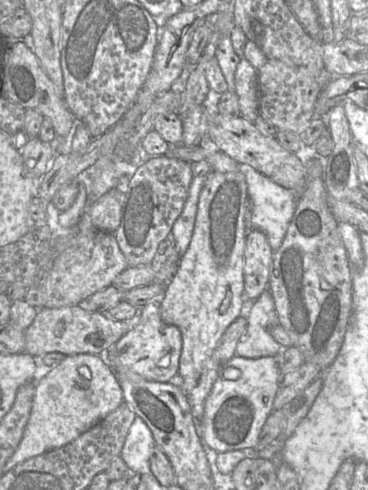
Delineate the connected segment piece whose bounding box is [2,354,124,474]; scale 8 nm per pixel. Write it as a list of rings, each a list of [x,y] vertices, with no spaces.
[[[66,355],[36,383],[31,412],[23,436],[5,463],[2,474],[29,458],[75,440],[123,402],[123,391],[117,375],[103,355]]]

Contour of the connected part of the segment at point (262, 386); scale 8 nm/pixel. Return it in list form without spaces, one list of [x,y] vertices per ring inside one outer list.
[[[234,355],[223,364],[198,422],[205,447],[216,453],[257,449],[261,429],[273,411],[273,401],[282,377],[277,356],[248,359]]]

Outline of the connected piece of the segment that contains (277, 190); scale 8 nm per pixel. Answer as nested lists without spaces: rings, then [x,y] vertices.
[[[249,165],[241,166],[240,171],[245,176],[248,196],[253,203],[251,226],[266,235],[270,247],[275,252],[281,246],[285,237],[288,225],[294,215],[298,198],[293,190],[280,186]]]

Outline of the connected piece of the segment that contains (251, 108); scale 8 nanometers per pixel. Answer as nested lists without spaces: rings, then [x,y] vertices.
[[[241,58],[234,74],[234,91],[238,96],[240,116],[253,122],[259,114],[257,69]]]

